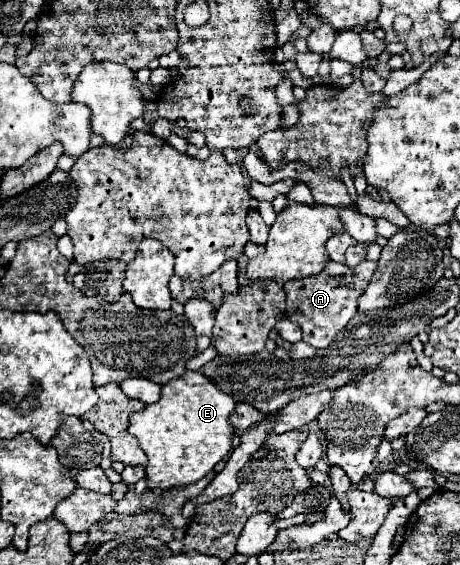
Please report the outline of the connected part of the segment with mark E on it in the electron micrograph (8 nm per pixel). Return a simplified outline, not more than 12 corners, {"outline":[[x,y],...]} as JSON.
{"outline":[[200,371],[162,385],[128,431],[150,489],[202,479],[236,403]]}

